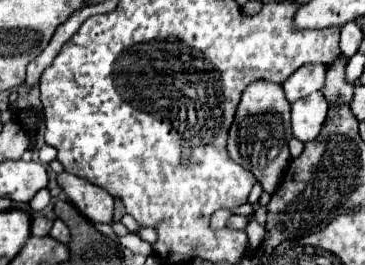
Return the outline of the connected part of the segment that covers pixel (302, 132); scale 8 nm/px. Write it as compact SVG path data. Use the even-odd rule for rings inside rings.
M315 91L315 93L295 101L291 105L293 135L303 143L313 141L323 127L327 109L329 109L329 103L321 91Z

